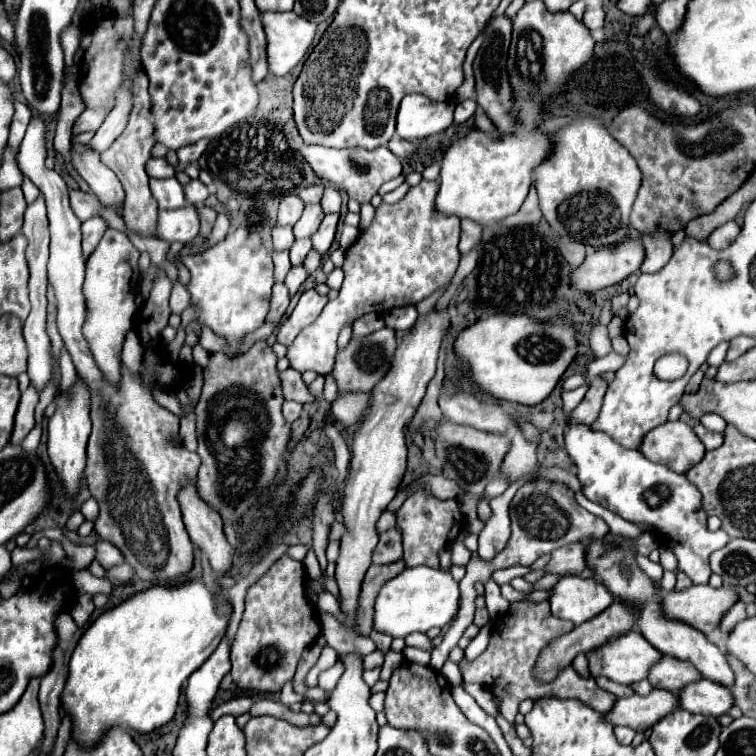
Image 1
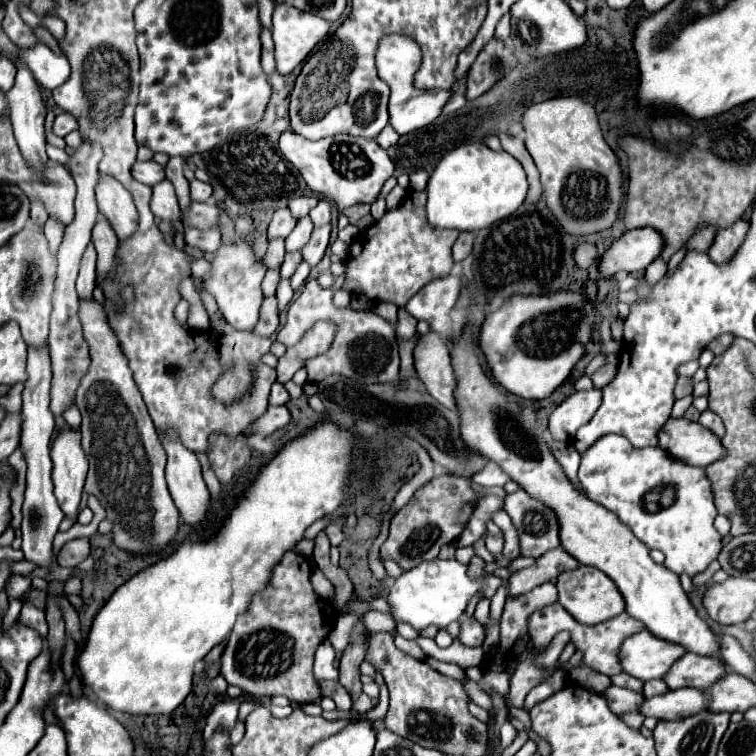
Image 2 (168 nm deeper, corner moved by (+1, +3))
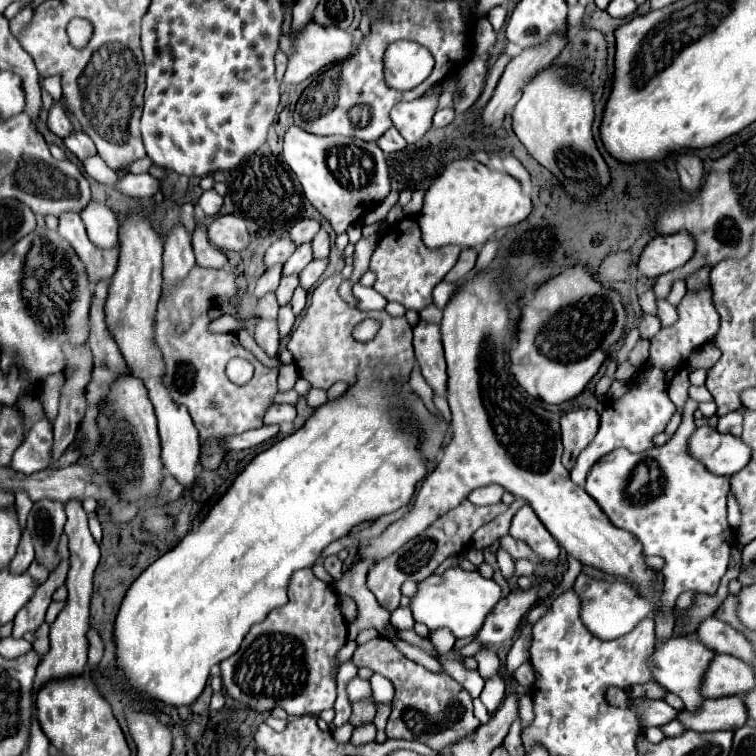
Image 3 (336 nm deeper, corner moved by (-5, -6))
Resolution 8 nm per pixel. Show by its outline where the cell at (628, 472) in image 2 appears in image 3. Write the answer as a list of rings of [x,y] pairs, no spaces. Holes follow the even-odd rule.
[[[689,400],[685,406],[683,422],[679,430],[671,436],[671,440],[663,446],[655,446],[647,450],[647,454],[633,454],[625,448],[617,448],[605,454],[591,468],[585,484],[585,492],[601,506],[613,526],[635,534],[641,540],[645,556],[661,556],[665,560],[663,576],[665,590],[659,600],[659,608],[653,616],[655,620],[655,642],[667,640],[673,636],[671,626],[671,610],[675,600],[683,592],[703,592],[715,594],[719,580],[727,572],[731,546],[735,542],[735,530],[727,524],[727,494],[729,480],[723,476],[711,474],[699,460],[689,454],[687,442],[695,430],[693,412],[697,410],[697,402]],[[646,456],[657,460],[661,472],[665,472],[665,492],[653,500],[653,504],[634,504],[624,495],[625,476],[629,476],[629,468]]]

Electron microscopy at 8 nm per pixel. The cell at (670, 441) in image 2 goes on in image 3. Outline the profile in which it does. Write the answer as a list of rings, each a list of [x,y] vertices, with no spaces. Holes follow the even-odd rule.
[[[701,426],[693,432],[689,450],[717,476],[733,476],[751,460],[751,448],[741,438],[719,434],[709,426]]]

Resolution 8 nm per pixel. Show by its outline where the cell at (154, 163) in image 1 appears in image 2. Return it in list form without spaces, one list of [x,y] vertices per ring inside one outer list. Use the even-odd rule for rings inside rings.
[[[137,161],[131,171],[133,171],[133,177],[139,183],[145,183],[149,187],[153,187],[155,183],[159,183],[159,181],[165,179],[163,167],[159,163],[155,163],[155,161]]]

